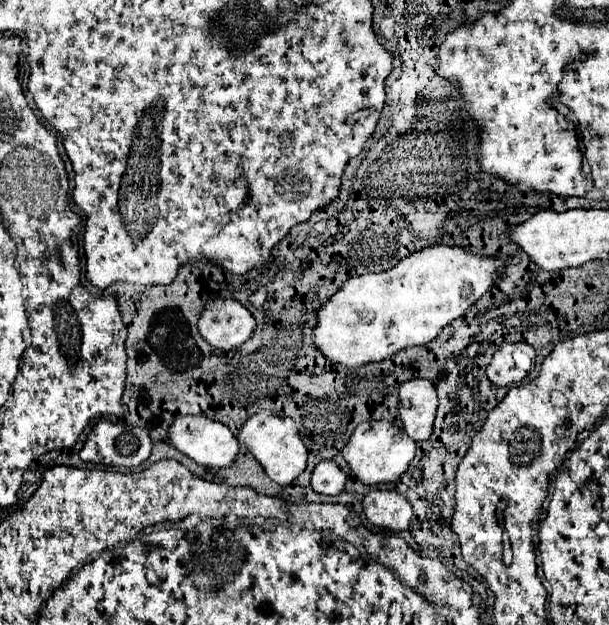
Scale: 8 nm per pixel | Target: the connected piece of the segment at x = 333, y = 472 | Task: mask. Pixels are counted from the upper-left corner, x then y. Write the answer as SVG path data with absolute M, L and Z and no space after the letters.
M321 461L311 475L311 487L323 495L341 495L345 491L345 473L335 461Z

